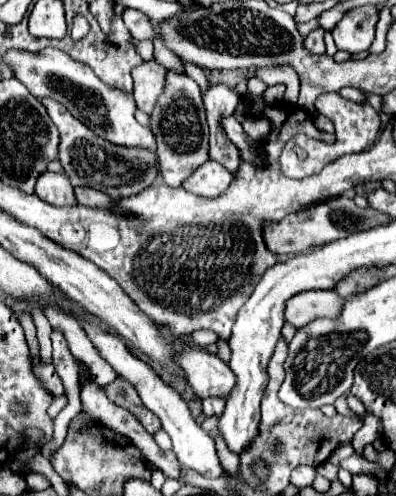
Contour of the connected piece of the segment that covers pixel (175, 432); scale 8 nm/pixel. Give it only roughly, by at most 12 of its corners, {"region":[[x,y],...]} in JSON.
{"region":[[82,321],[100,355],[128,379],[172,439],[180,465],[224,477],[214,441],[118,337]]}

